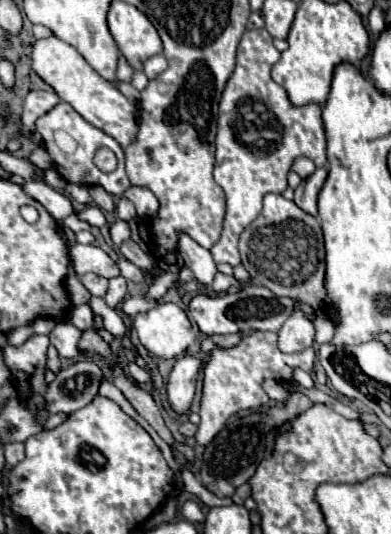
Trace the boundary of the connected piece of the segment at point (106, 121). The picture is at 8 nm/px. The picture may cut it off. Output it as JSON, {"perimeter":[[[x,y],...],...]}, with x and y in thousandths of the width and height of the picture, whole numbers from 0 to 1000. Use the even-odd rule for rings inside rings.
{"perimeter":[[[141,66],[120,73],[100,73],[84,84],[84,133],[136,163],[156,189],[171,189],[217,227],[243,234],[248,242],[284,253],[309,275],[325,275],[350,253],[350,204],[320,185],[320,178],[258,148],[202,103],[192,88],[146,73]]]}

